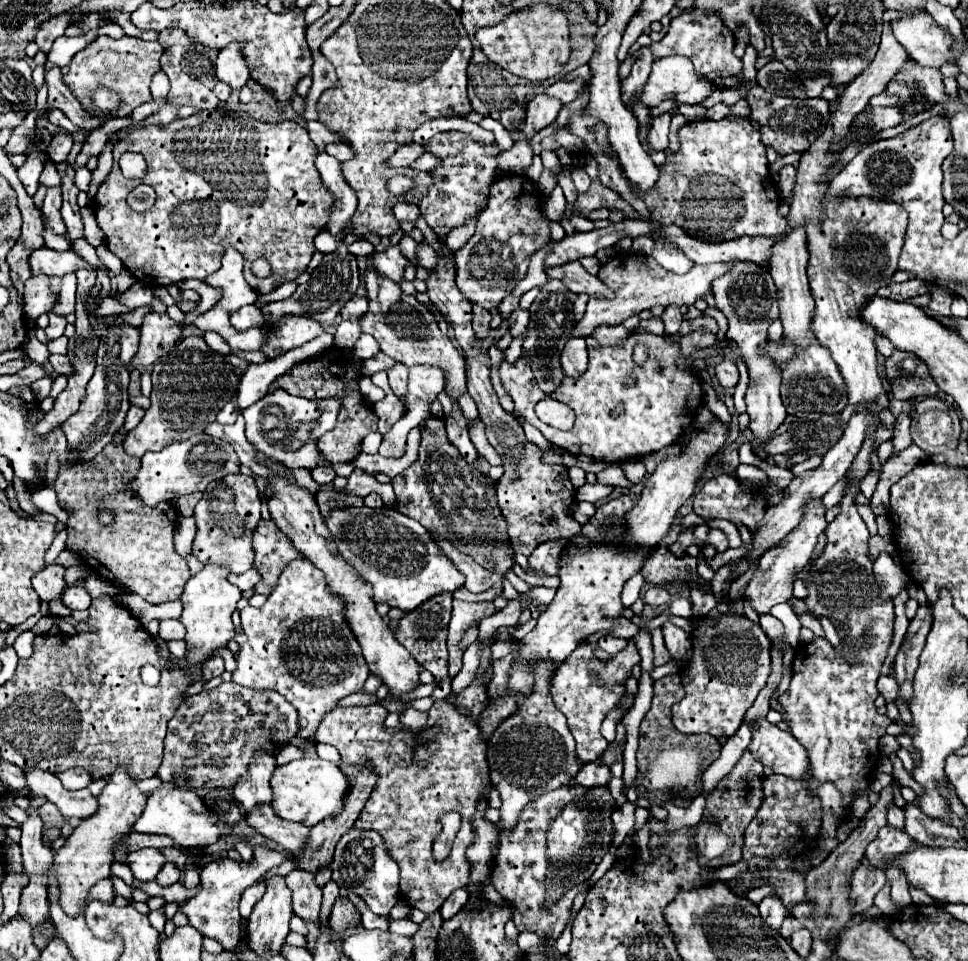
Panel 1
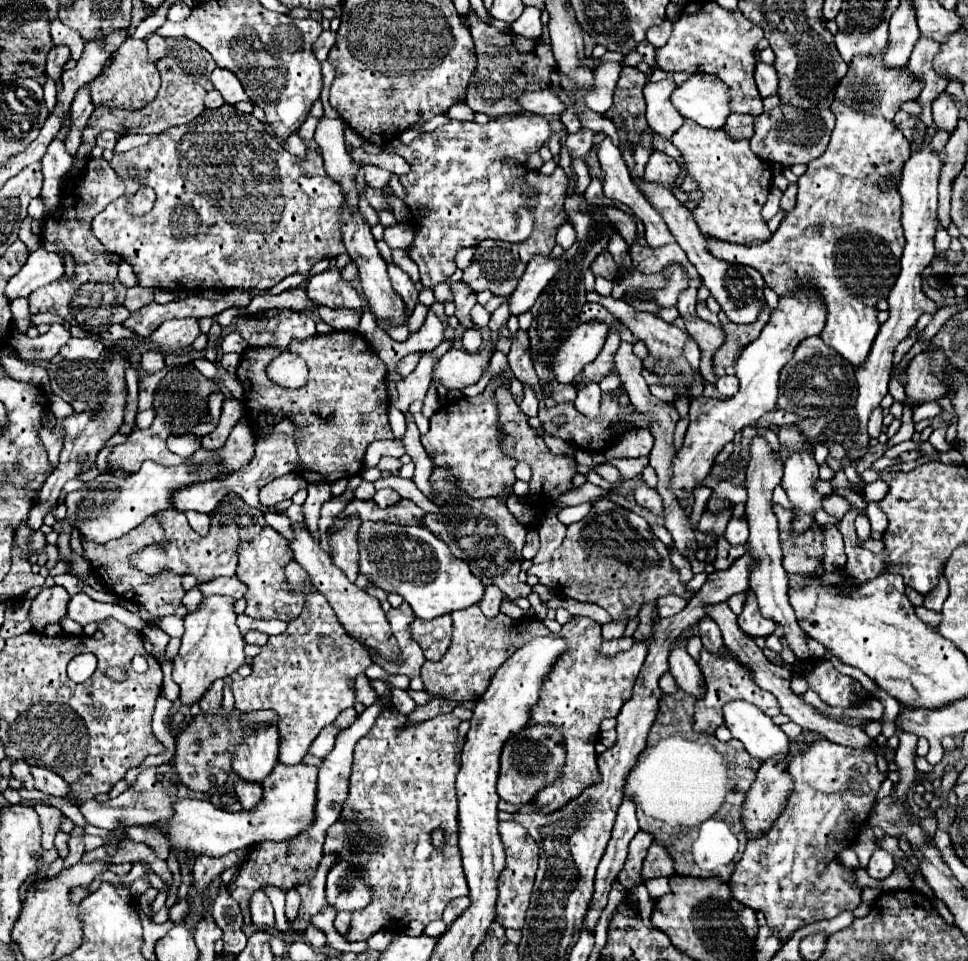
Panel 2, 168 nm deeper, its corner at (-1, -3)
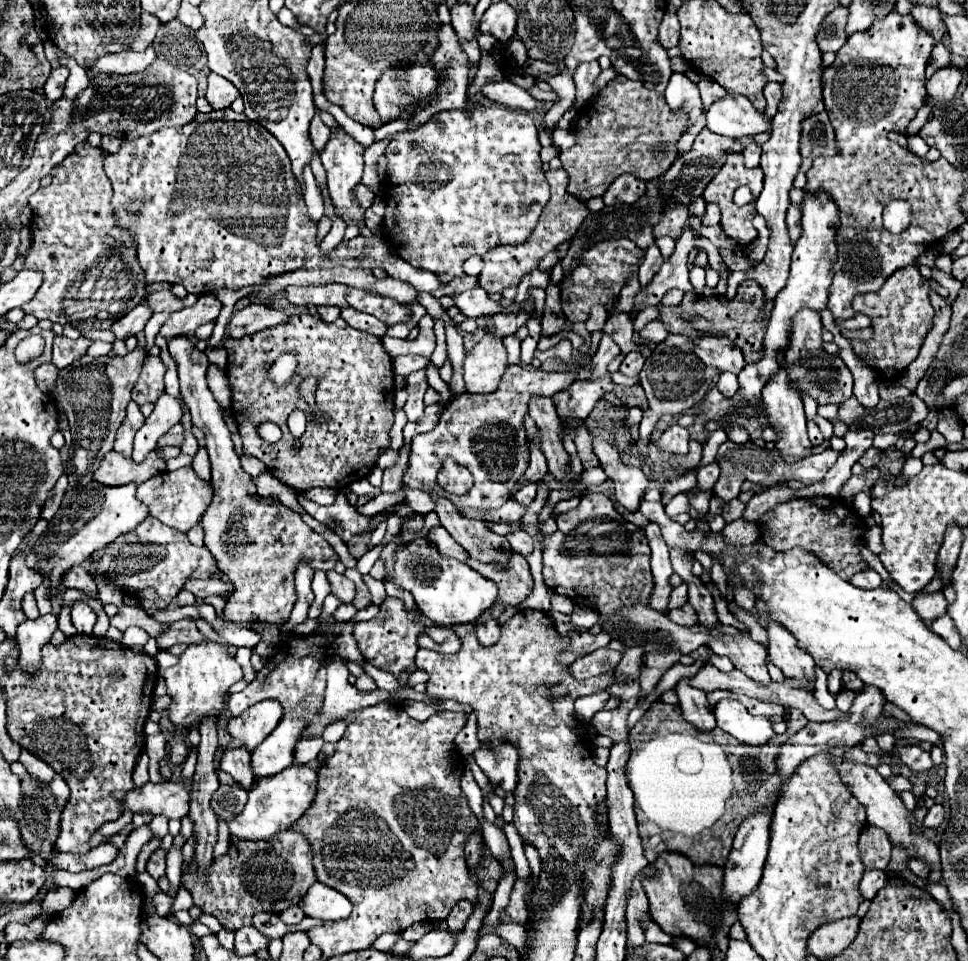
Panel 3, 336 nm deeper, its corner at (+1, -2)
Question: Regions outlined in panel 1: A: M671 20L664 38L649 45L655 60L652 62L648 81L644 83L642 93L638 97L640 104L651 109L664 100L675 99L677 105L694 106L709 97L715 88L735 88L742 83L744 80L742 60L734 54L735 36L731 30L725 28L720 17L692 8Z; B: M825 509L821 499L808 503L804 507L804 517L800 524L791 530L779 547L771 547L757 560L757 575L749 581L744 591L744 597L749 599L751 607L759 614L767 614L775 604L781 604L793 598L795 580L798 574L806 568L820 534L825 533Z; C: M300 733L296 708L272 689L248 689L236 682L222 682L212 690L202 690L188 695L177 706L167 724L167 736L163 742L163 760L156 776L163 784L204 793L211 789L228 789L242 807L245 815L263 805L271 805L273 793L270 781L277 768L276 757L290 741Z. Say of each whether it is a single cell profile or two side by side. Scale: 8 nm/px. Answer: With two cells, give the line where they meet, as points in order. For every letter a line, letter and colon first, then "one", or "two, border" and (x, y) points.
A: two, border (655, 60), (667, 55), (683, 55), (693, 68), (715, 87)
B: one
C: two, border (274, 757), (270, 753), (258, 752), (249, 761), (247, 771), (235, 783), (233, 790)

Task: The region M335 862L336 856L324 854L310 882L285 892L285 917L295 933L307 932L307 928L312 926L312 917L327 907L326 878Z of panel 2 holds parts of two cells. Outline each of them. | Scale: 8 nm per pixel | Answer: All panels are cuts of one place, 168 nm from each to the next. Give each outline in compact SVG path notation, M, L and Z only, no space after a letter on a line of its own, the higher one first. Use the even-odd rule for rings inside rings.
M324 854L310 882L300 884L296 888L301 897L301 902L297 917L293 919L293 922L290 922L290 928L295 933L307 932L307 928L312 926L312 917L322 913L321 911L327 907L326 878L335 862L336 856Z
M296 890L286 891L286 903L285 903L285 917L289 922L293 922L293 919L297 917L300 907L301 897Z

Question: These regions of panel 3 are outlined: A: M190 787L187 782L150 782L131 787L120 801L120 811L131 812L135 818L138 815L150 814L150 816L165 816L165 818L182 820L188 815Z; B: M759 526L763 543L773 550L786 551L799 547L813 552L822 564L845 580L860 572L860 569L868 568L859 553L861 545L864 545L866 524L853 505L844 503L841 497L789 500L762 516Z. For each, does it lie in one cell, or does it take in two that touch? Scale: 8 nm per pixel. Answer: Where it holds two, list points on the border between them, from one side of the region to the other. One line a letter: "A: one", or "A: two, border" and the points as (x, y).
A: one
B: one

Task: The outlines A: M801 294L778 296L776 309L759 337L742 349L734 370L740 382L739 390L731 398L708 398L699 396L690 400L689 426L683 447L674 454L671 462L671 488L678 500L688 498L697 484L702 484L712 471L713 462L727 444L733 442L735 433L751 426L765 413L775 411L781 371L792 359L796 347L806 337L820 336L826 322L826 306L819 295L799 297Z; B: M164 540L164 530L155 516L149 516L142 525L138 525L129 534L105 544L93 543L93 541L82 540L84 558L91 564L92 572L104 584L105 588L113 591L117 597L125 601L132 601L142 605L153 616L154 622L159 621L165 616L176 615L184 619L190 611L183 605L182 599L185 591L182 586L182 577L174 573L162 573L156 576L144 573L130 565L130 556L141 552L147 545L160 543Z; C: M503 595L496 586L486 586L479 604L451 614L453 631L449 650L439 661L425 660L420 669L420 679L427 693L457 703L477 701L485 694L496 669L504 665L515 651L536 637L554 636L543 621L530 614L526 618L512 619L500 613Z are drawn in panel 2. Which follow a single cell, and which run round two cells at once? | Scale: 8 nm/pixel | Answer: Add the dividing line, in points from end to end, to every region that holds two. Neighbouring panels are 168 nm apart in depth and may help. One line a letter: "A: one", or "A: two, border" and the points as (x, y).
A: one
B: one
C: two, border (478, 604), (480, 610), (489, 618), (499, 613)

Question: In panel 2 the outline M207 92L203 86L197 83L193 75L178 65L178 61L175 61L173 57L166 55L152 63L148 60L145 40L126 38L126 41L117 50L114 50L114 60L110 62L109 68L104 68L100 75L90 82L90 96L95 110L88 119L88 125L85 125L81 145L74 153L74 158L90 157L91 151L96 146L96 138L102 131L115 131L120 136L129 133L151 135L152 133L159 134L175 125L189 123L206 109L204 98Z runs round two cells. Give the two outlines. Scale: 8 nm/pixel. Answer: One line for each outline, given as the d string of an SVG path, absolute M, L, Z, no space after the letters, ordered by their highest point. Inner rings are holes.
M126 38L117 50L109 68L104 68L90 82L90 96L93 104L99 106L117 106L123 109L142 109L149 104L160 88L160 75L155 63L148 60L147 45L143 39Z
M166 55L155 62L155 65L160 75L160 88L153 101L146 107L135 110L117 108L117 106L95 106L93 114L88 119L88 125L85 125L84 132L82 132L81 145L74 153L74 158L90 157L91 151L96 146L96 138L102 131L115 131L120 136L129 133L139 133L139 135L159 134L169 129L169 127L193 121L206 109L204 98L208 91L197 83L193 75L186 72L185 68L181 68L178 61Z

